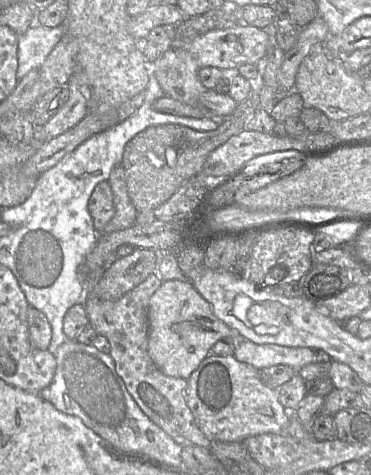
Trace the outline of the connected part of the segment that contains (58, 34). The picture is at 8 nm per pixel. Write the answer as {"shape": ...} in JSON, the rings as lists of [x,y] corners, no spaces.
{"shape":[[[35,23],[23,35],[19,36],[16,72],[18,81],[28,72],[43,64],[64,34],[64,25],[48,28]]]}

